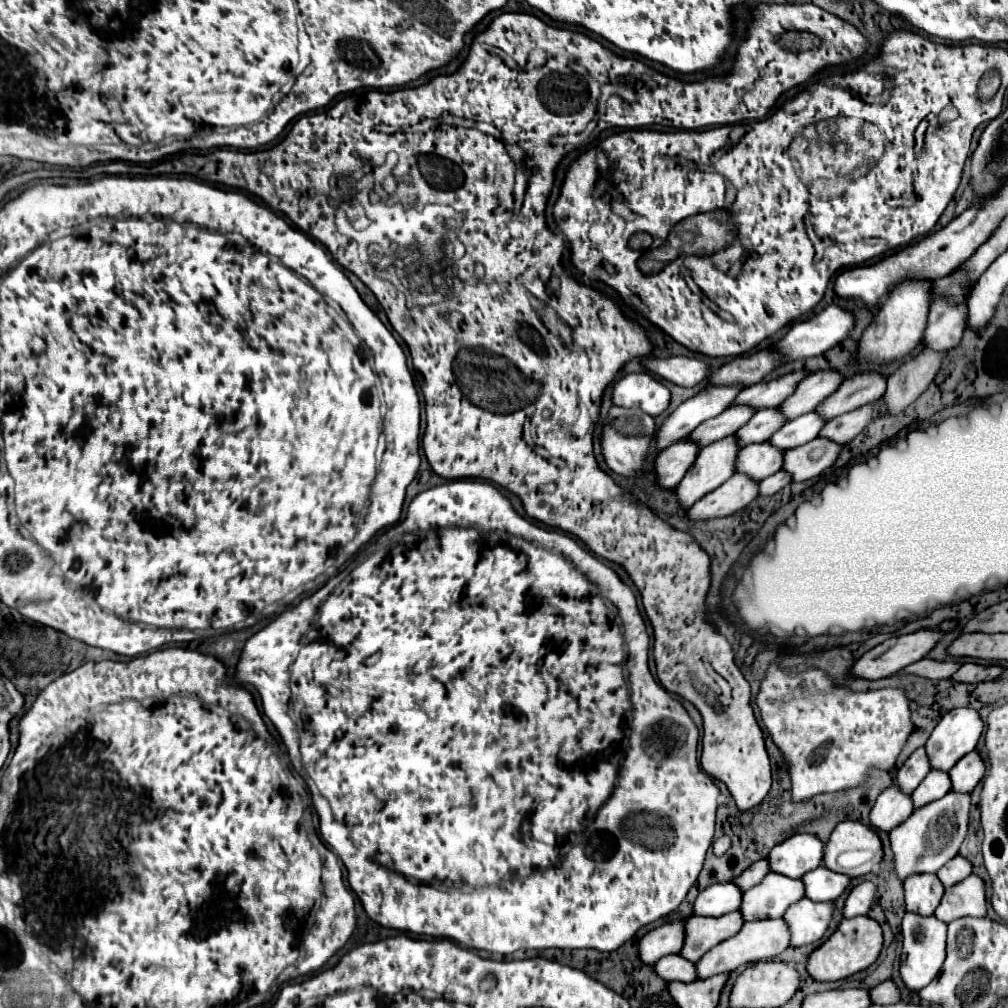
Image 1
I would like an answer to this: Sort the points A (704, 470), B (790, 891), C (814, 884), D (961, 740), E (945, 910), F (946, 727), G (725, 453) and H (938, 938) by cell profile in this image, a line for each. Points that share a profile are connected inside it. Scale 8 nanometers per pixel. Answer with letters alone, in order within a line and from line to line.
A G
B
C
D F
E
H

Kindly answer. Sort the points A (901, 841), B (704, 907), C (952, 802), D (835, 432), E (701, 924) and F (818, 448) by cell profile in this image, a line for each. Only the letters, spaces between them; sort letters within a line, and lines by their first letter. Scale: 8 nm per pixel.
A C
B
D
E
F

